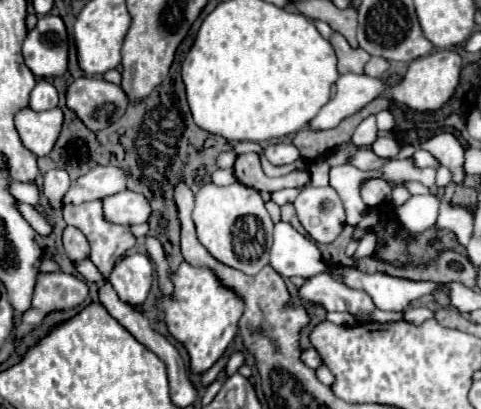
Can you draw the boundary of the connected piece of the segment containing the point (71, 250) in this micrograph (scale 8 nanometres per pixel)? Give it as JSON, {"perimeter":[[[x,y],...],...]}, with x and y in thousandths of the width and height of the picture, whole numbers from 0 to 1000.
{"perimeter":[[[139,553],[131,562],[131,601],[135,601],[148,641],[185,626],[185,587],[160,553]]]}

